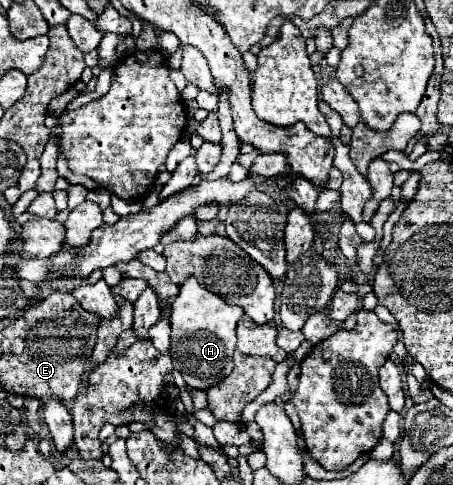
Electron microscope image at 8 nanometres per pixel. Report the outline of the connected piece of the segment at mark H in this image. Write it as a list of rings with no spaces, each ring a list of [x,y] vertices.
[[[187,278],[185,284],[179,288],[177,298],[171,302],[171,348],[169,356],[173,358],[173,366],[183,374],[183,380],[191,388],[207,390],[213,384],[221,382],[233,370],[233,350],[235,350],[235,326],[243,316],[243,308],[231,306],[219,296],[207,292],[195,278]]]

